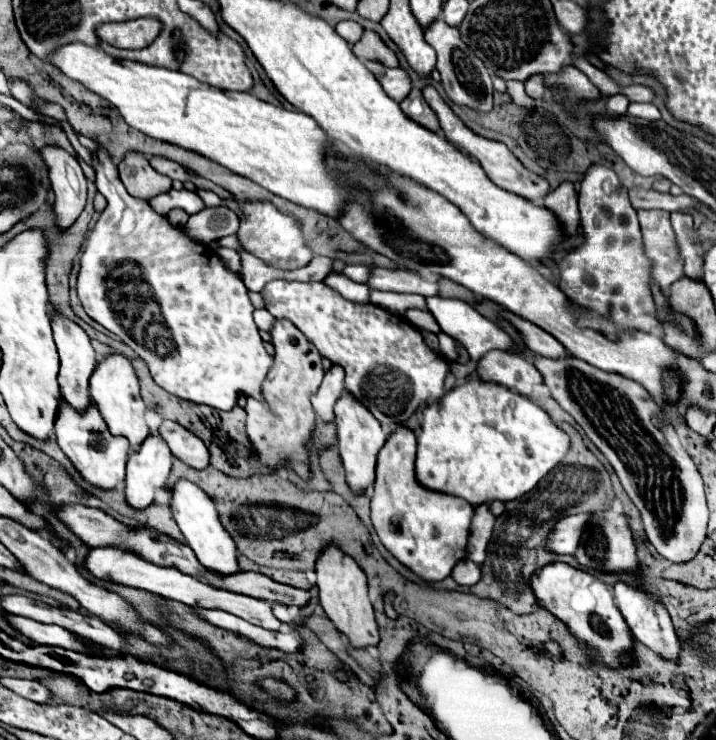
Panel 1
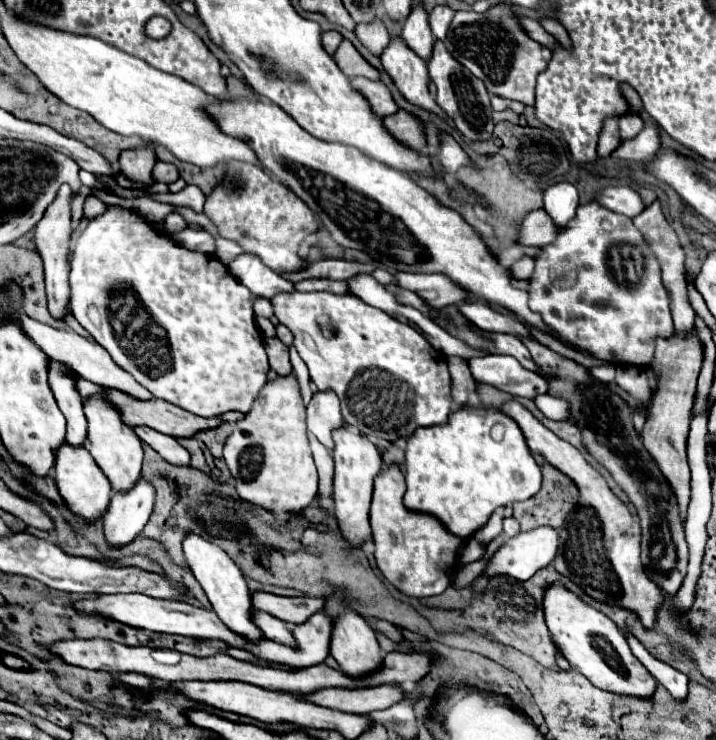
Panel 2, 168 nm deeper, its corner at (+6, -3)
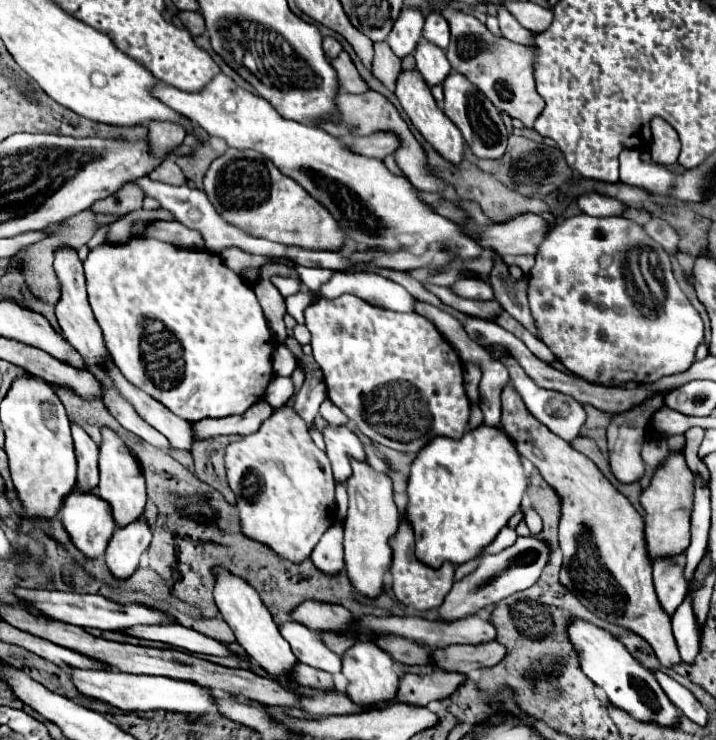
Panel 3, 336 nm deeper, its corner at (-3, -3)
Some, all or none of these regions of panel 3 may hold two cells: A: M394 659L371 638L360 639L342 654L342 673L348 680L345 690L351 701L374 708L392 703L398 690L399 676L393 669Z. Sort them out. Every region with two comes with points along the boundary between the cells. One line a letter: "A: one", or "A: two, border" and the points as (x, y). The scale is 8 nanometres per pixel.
A: one

